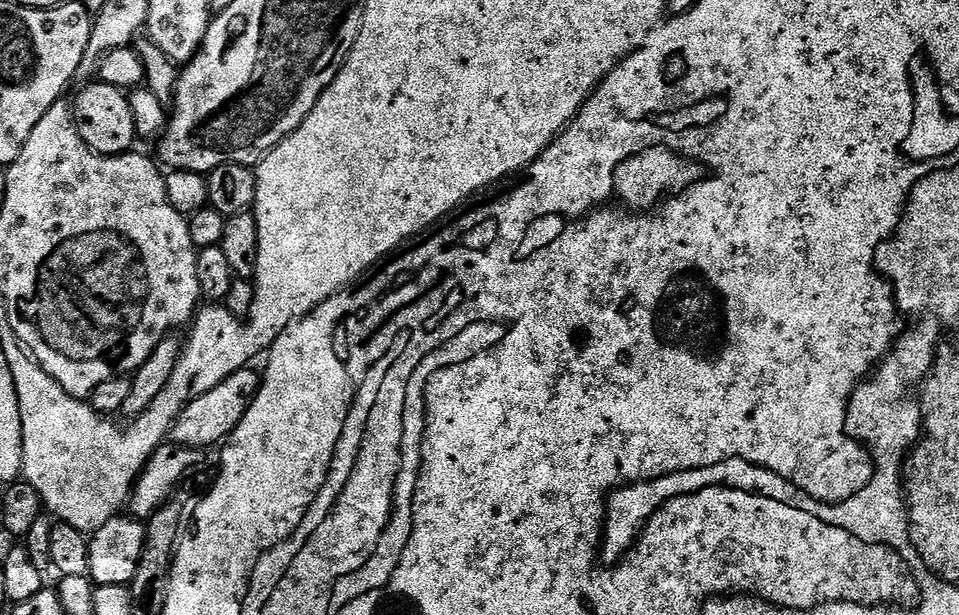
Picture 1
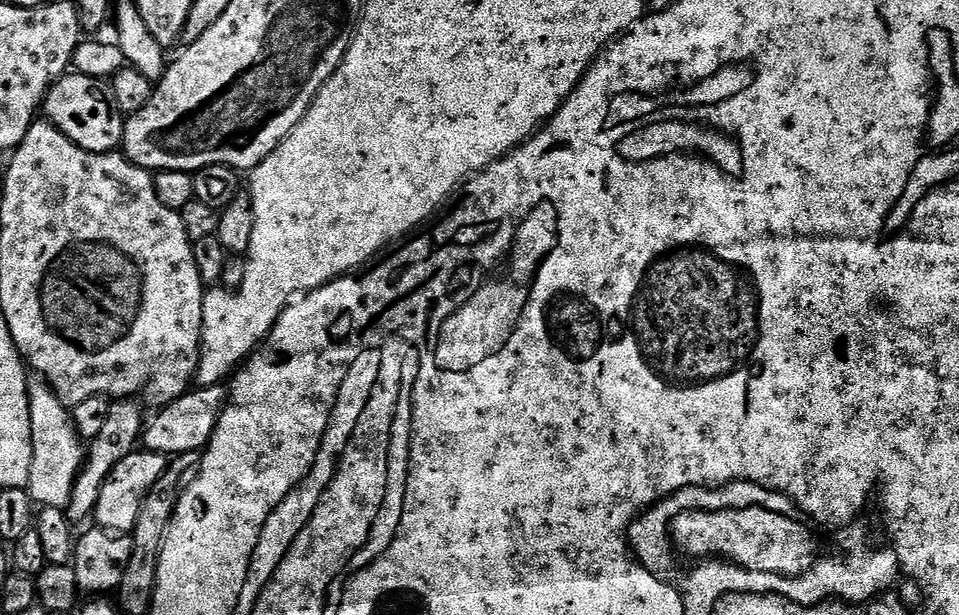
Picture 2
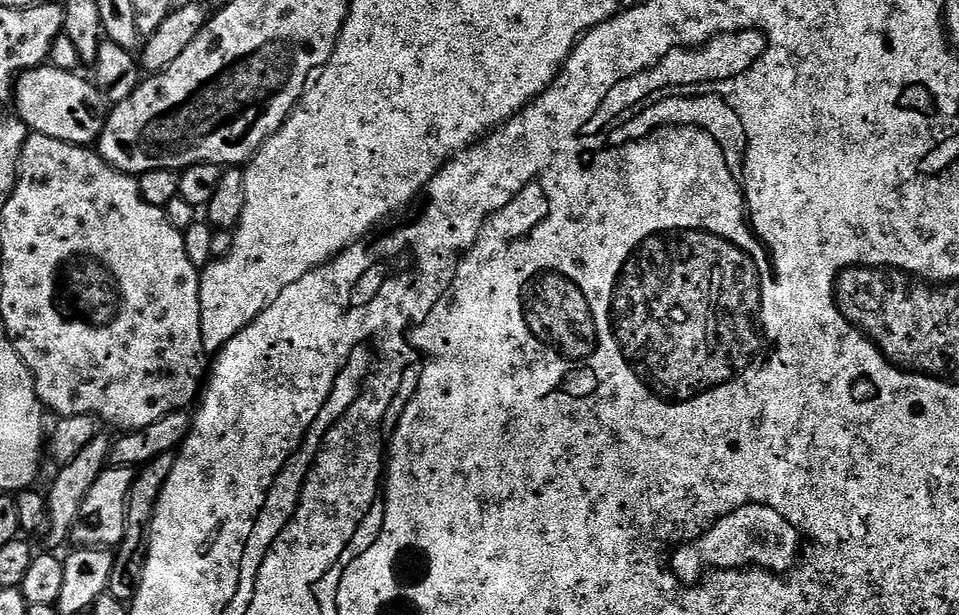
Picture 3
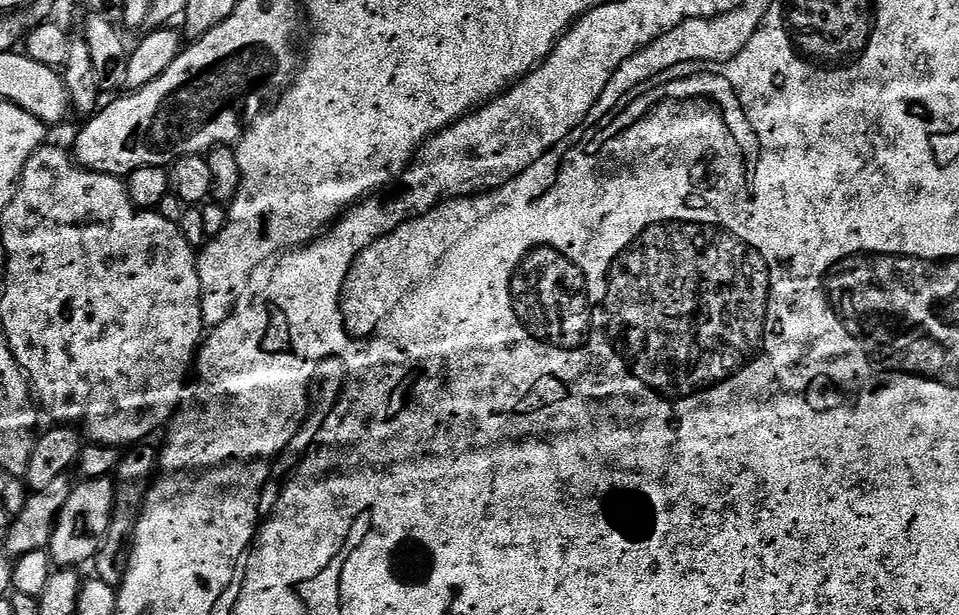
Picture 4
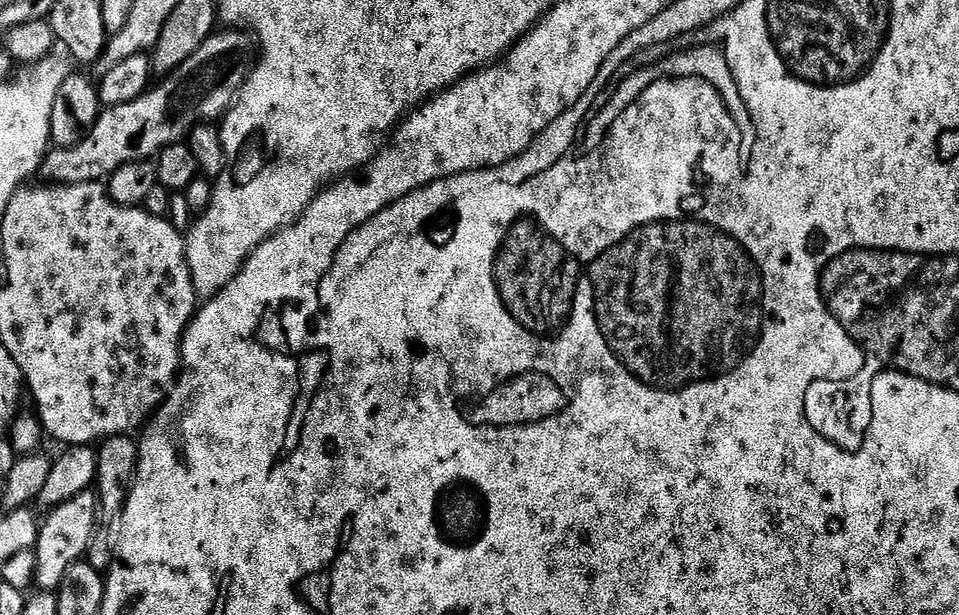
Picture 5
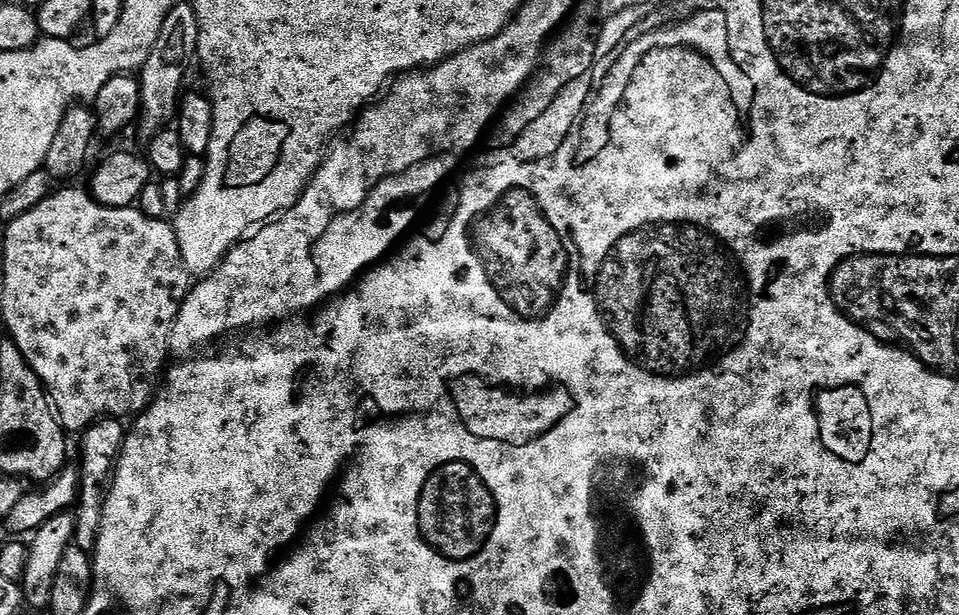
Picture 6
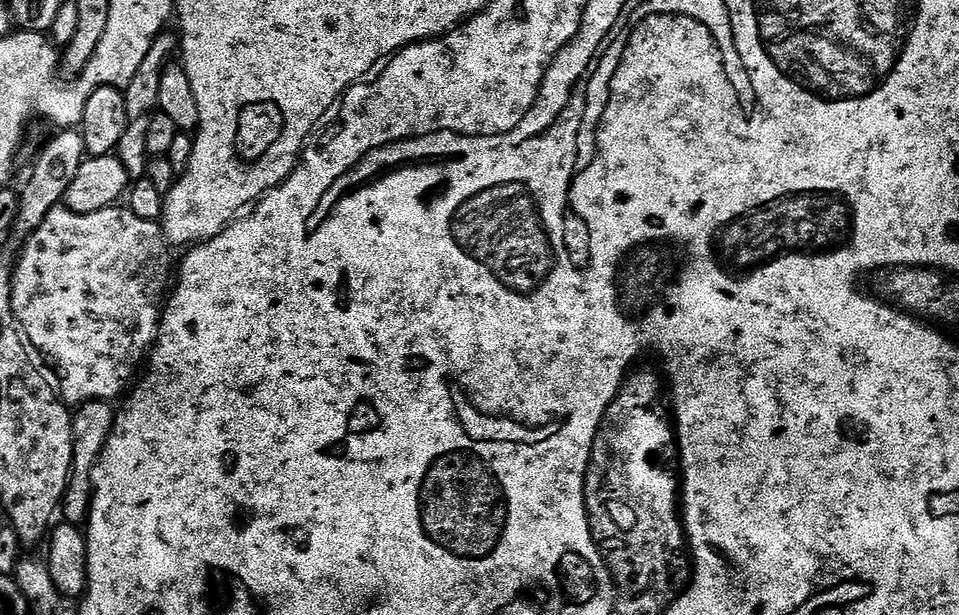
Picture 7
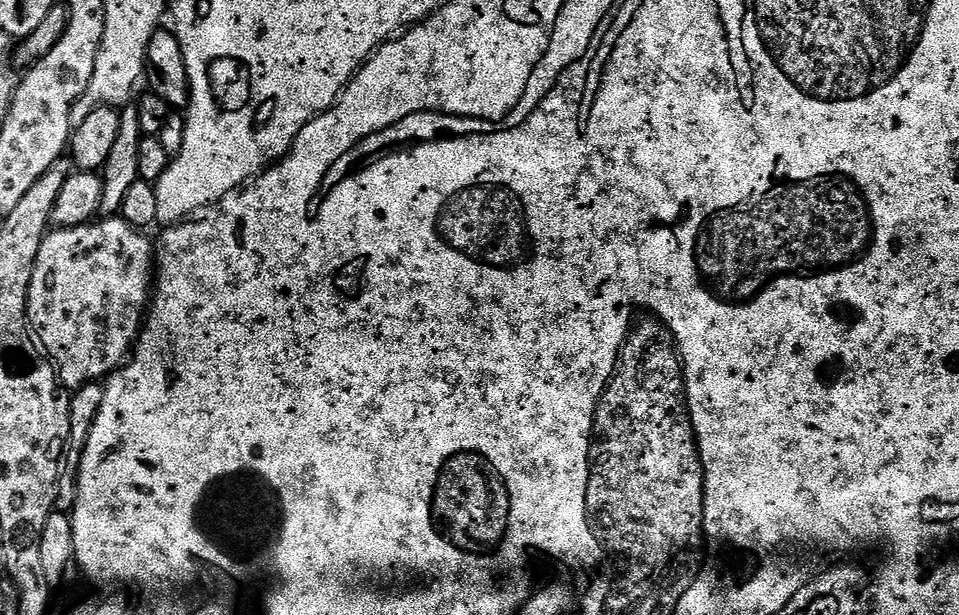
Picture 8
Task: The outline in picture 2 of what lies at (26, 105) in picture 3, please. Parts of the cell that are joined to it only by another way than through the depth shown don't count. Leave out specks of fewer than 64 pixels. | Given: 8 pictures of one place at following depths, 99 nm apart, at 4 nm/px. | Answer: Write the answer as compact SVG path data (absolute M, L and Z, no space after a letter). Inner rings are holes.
M65 74L49 88L42 105L43 115L70 142L87 152L114 152L124 138L125 113L112 101L112 93L105 81L79 74Z

